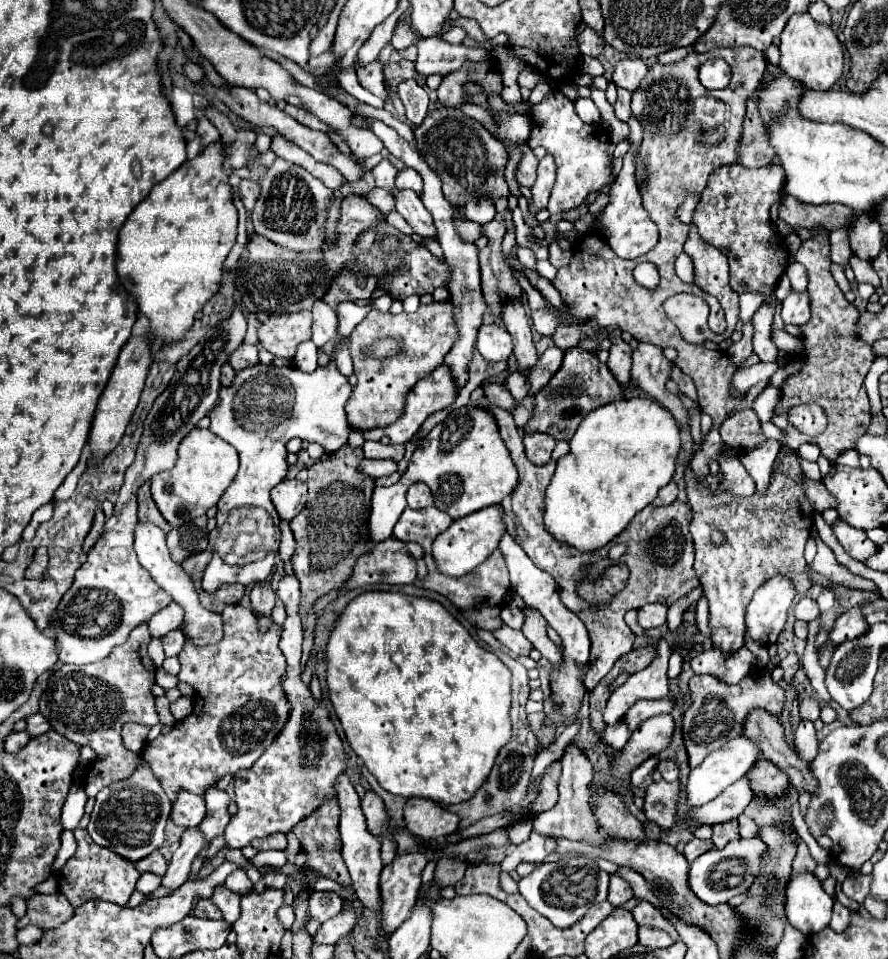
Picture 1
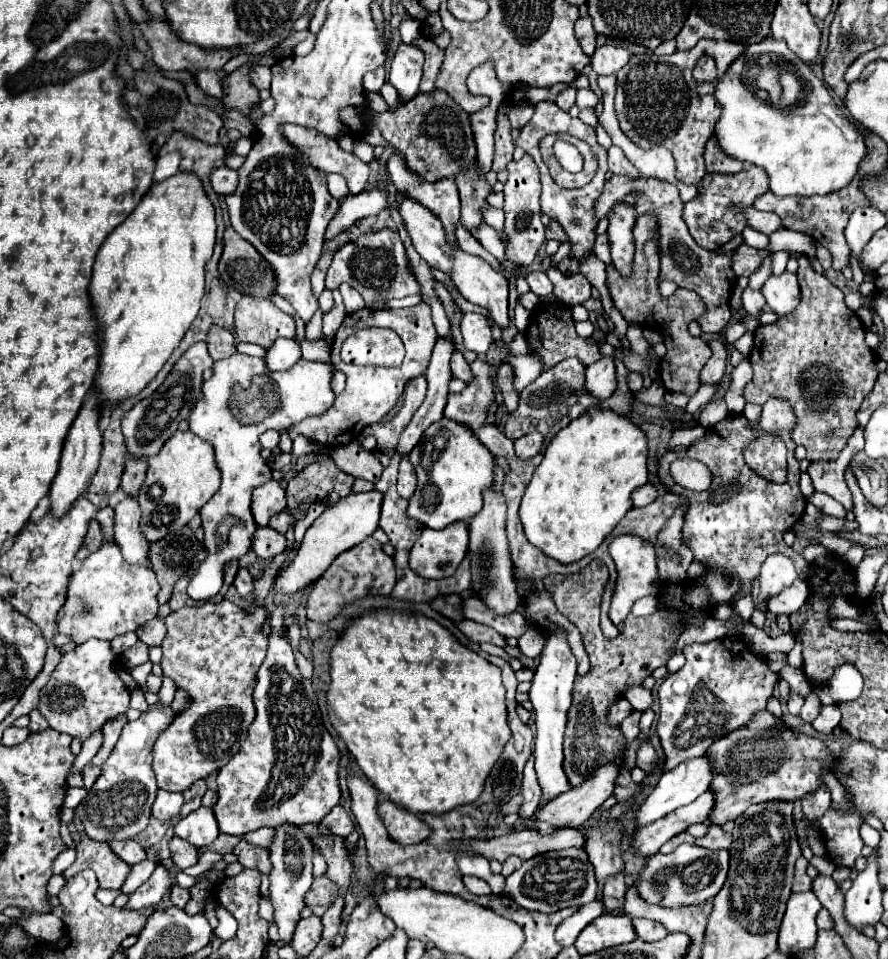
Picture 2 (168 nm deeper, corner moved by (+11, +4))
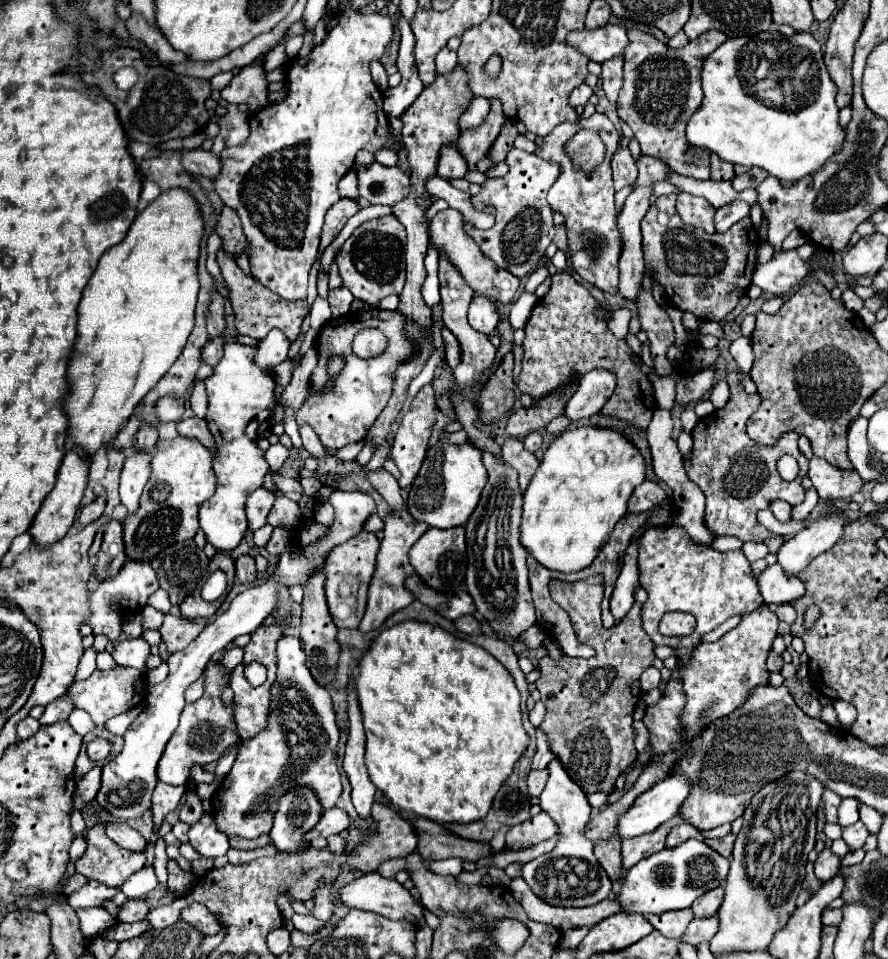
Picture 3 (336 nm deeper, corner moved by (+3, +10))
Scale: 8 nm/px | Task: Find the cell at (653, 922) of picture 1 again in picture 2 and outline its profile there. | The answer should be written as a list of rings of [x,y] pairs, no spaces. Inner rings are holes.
[[[624,872],[614,874],[614,878],[606,878],[606,886],[602,888],[602,894],[604,894],[604,906],[608,910],[620,908],[624,902],[624,894],[626,894]]]

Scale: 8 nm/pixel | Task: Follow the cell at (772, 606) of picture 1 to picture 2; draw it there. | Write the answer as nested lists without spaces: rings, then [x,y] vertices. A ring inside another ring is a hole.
[[[770,554],[760,570],[760,596],[758,596],[760,610],[768,612],[766,598],[780,594],[784,588],[792,586],[794,580],[796,580],[794,560],[782,554]]]

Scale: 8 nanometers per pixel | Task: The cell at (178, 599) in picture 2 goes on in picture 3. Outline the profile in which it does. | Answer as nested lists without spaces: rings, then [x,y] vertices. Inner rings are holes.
[[[196,588],[196,592],[192,592],[190,596],[184,598],[184,602],[180,604],[180,612],[186,616],[186,618],[194,618],[194,616],[206,616],[206,618],[212,618],[216,614],[216,610],[220,608],[220,604],[224,602],[224,596],[214,600],[214,602],[204,602],[200,598],[200,592]]]

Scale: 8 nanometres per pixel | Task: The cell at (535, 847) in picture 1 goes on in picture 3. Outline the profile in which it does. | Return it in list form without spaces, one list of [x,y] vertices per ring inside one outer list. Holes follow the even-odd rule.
[[[542,730],[536,732],[536,746],[538,746],[538,750],[536,750],[534,760],[532,760],[532,770],[544,770],[548,766],[548,762],[554,758],[554,754],[552,754]]]

